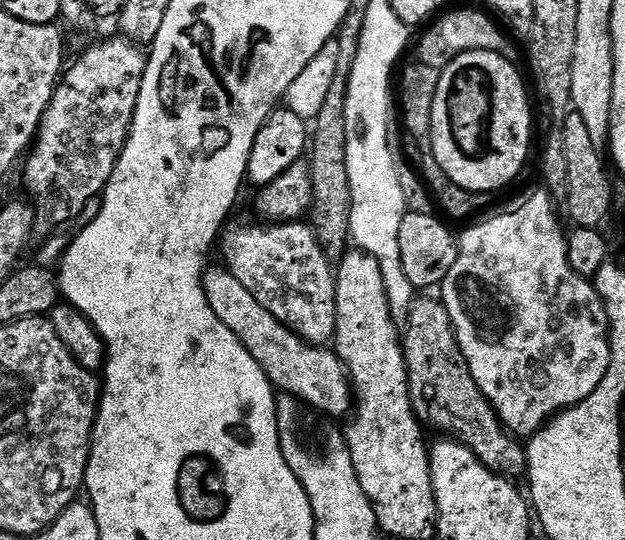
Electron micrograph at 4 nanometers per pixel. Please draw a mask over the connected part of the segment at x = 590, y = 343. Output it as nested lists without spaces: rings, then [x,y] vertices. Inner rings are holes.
[[[539,188],[518,210],[509,210],[506,214],[494,213],[489,216],[494,216],[494,218],[486,217],[481,220],[486,220],[486,222],[478,221],[476,224],[466,225],[464,227],[466,230],[460,231],[457,240],[455,265],[452,266],[451,272],[447,272],[447,276],[439,287],[440,301],[444,302],[447,308],[447,316],[453,325],[466,368],[471,372],[475,384],[483,392],[485,399],[493,405],[493,410],[497,413],[497,418],[502,426],[521,440],[532,438],[538,430],[542,430],[545,423],[554,414],[559,414],[568,406],[574,406],[587,400],[587,396],[591,396],[591,392],[595,392],[595,388],[599,388],[603,376],[609,371],[609,322],[605,317],[605,306],[602,305],[601,297],[597,294],[596,285],[590,279],[580,278],[571,268],[571,264],[567,264],[567,248],[565,247],[567,234],[566,231],[561,231],[561,226],[557,223],[557,214],[553,211],[552,203],[554,201],[550,195],[544,189]]]

